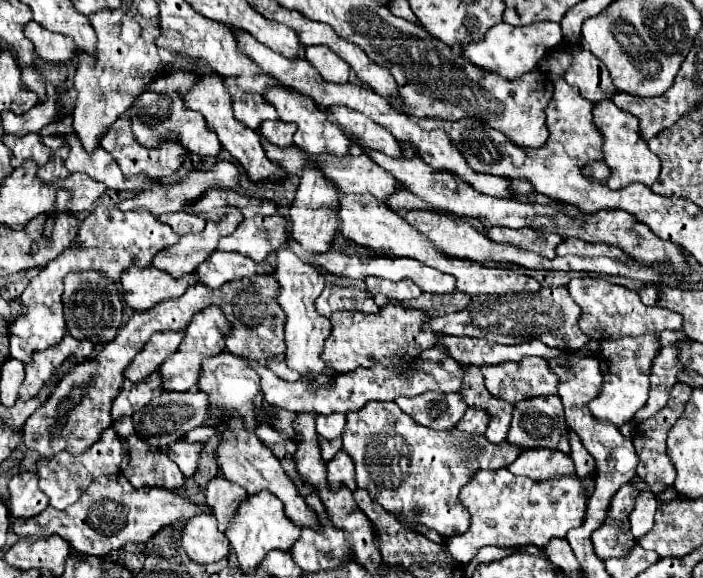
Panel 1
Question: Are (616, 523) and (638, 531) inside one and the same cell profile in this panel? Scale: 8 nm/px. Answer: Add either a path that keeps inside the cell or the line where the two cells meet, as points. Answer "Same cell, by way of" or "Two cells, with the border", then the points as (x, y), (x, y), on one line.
Two cells, with the border (632, 482), (635, 482), (641, 488), (641, 497), (638, 497), (636, 506), (629, 518), (632, 535), (638, 541)

